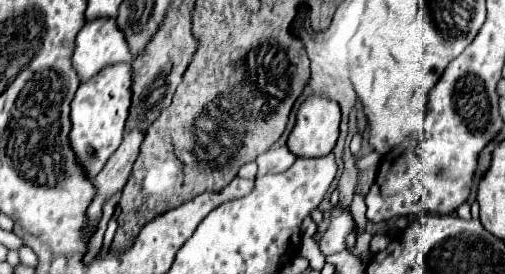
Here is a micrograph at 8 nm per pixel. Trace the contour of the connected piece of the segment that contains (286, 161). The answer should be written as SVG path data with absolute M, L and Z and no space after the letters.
M286 147L270 149L256 159L256 163L258 163L258 175L256 177L268 175L268 173L284 173L294 161L296 161L296 157L290 155L290 151Z

